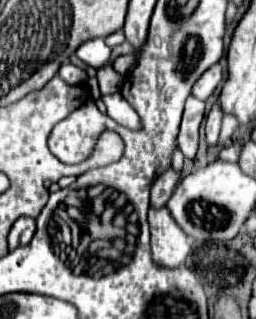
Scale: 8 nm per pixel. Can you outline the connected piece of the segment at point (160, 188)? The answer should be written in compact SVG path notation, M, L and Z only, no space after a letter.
M168 167L152 185L152 193L150 193L150 205L152 207L162 207L168 203L168 199L174 193L174 187L180 179L180 173L172 167Z

